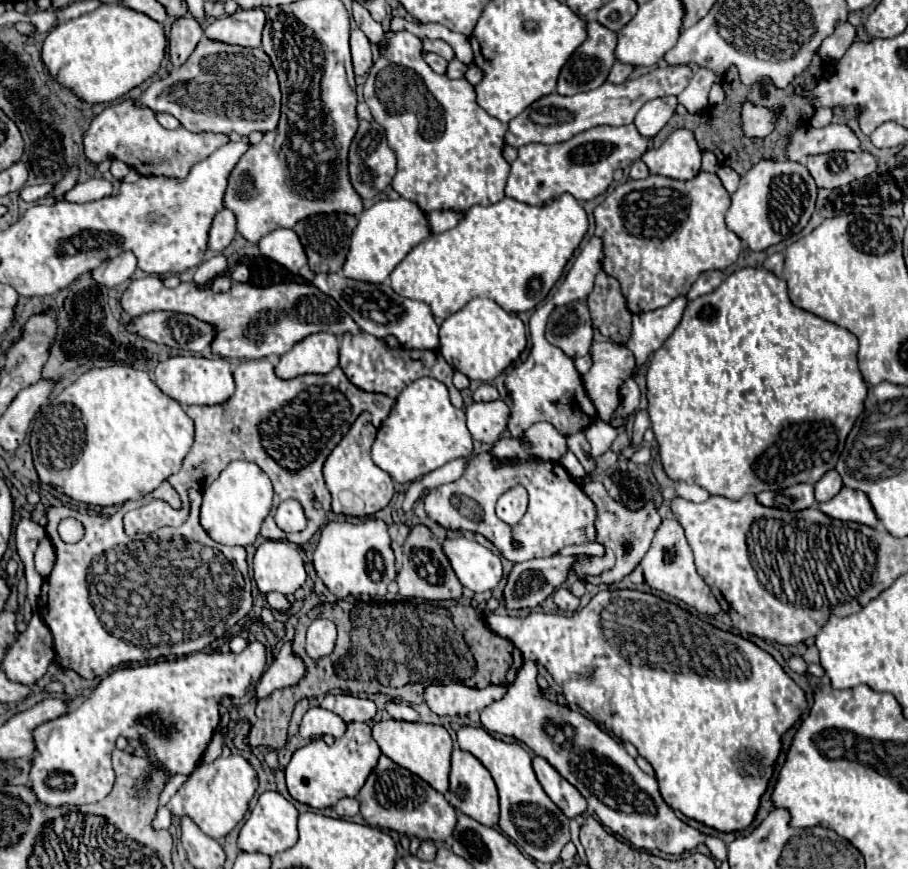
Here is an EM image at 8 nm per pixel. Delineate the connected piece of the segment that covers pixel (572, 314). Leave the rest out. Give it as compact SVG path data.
M581 301L559 305L547 319L545 337L555 347L563 349L569 357L577 359L589 353L593 343L593 323L589 309Z

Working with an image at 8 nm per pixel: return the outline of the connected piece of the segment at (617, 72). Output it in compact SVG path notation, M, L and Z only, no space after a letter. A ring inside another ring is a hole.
M617 61L617 63L613 65L613 69L611 69L607 81L611 81L611 83L623 83L633 71L635 71L635 65L627 65L627 63Z

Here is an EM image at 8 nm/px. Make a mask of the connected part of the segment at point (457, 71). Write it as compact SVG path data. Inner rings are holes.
M453 59L453 61L449 61L447 75L449 75L451 79L459 79L459 77L463 77L463 75L465 75L465 71L467 71L467 65L465 65L465 63L461 63L459 59Z

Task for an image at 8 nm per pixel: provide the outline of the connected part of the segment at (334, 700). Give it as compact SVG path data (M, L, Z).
M347 693L325 695L325 699L321 701L321 707L339 715L345 723L369 721L375 715L375 703L371 699L353 697L353 695L347 695Z

